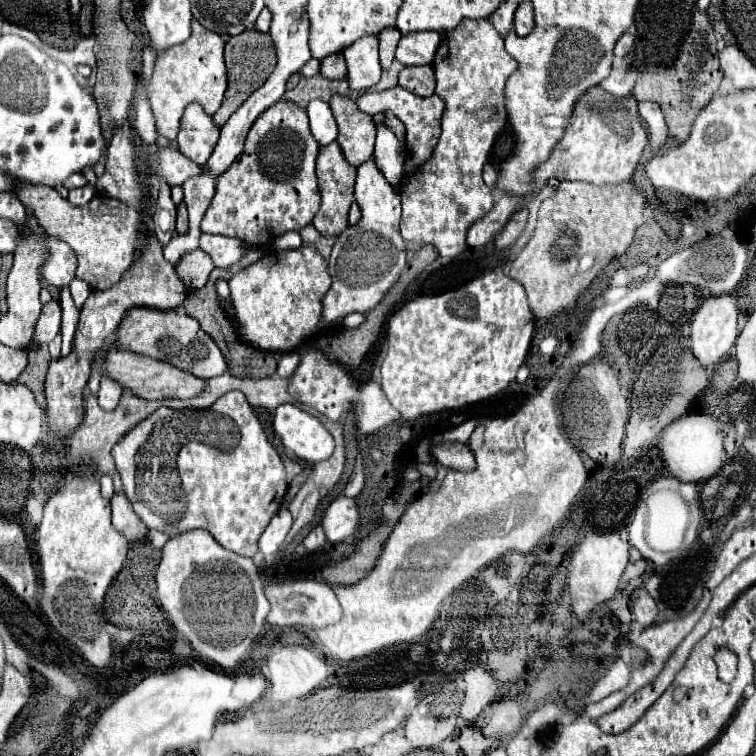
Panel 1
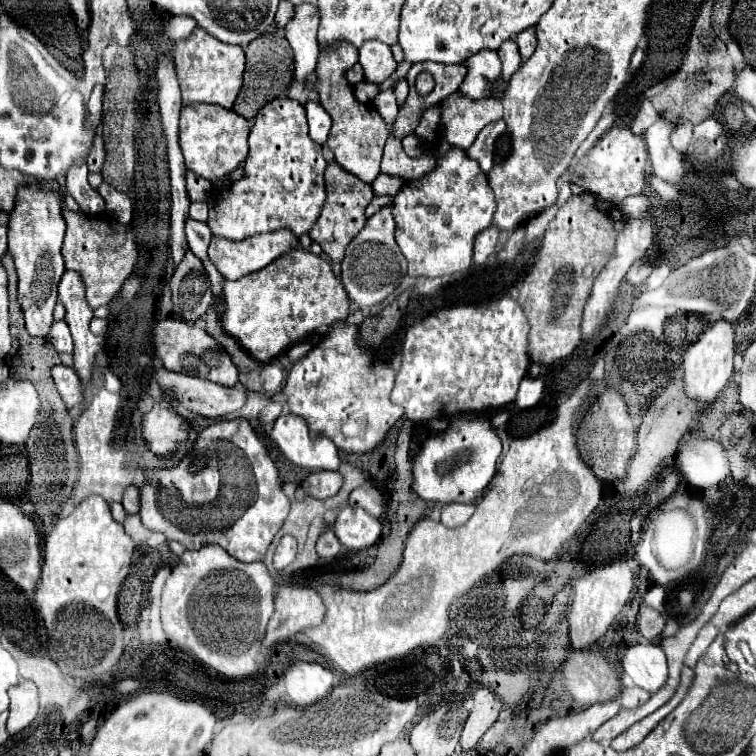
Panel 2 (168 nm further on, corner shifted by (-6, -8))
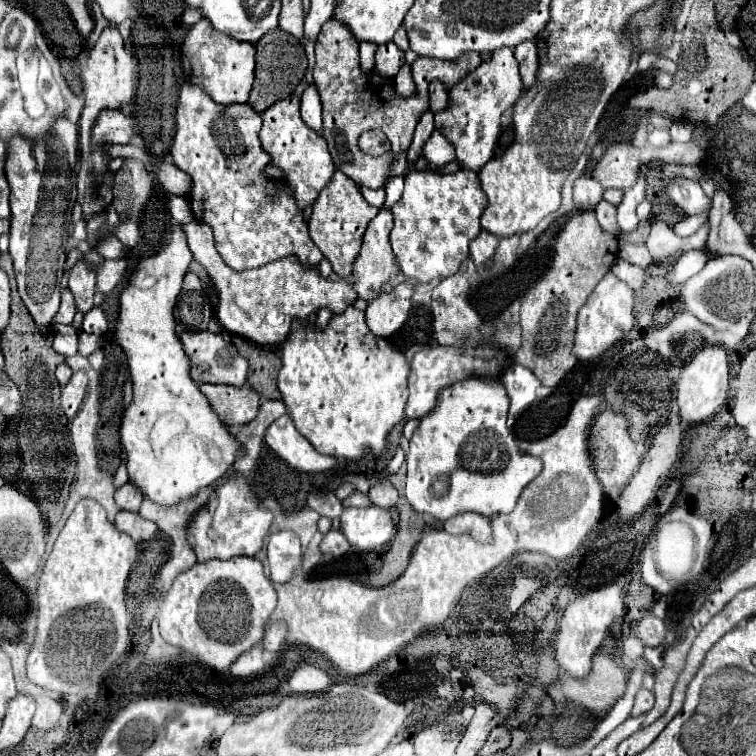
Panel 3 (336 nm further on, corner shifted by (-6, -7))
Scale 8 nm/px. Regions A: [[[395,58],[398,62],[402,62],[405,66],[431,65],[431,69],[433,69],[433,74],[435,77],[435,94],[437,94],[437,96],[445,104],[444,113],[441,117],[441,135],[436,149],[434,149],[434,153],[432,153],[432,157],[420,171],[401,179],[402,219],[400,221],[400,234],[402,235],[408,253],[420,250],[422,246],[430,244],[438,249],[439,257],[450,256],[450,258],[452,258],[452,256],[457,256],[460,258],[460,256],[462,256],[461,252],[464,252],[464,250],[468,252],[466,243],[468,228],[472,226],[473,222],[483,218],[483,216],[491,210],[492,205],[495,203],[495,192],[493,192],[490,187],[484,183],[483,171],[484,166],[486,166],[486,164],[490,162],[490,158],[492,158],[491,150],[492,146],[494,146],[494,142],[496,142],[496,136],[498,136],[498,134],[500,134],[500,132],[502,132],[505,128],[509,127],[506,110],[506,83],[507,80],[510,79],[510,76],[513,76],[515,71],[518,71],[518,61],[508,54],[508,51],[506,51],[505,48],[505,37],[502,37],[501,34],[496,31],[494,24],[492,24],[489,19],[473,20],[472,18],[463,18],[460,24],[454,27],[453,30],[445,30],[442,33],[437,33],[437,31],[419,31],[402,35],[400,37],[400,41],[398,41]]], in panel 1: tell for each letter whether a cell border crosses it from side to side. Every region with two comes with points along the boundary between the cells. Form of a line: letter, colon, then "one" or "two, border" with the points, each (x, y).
A: two, border (441, 33), (430, 62), (431, 64)

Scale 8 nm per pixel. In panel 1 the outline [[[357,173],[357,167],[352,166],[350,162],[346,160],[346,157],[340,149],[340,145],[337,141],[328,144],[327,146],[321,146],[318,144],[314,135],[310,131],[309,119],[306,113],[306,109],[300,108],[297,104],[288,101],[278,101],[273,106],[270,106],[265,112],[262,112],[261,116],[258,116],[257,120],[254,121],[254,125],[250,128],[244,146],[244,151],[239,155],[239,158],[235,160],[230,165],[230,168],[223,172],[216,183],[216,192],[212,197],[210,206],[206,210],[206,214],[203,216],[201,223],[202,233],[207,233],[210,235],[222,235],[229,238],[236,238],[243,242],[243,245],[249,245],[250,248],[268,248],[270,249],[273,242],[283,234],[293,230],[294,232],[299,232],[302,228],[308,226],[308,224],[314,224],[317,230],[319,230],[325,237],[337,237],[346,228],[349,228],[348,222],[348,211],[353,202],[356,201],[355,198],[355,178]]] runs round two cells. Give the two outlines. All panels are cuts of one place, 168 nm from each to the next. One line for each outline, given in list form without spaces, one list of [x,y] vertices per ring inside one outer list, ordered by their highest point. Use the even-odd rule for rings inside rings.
[[[278,101],[273,106],[270,106],[265,112],[262,112],[261,116],[258,116],[257,120],[254,121],[254,125],[250,128],[244,146],[244,151],[239,155],[239,158],[235,160],[230,165],[230,168],[223,172],[216,183],[216,192],[212,197],[210,206],[206,210],[206,214],[203,216],[201,223],[202,233],[207,233],[210,235],[222,235],[229,238],[236,238],[243,242],[243,245],[249,245],[250,248],[268,248],[270,249],[273,242],[283,234],[293,230],[294,232],[299,232],[302,228],[308,226],[312,222],[316,212],[318,212],[321,204],[321,196],[319,193],[319,186],[317,182],[317,176],[315,173],[316,159],[318,151],[321,145],[318,144],[314,135],[310,131],[309,119],[306,113],[306,109],[300,108],[297,104],[288,101]]]
[[[337,141],[321,146],[317,154],[315,173],[321,196],[321,204],[318,212],[316,212],[311,224],[314,224],[325,237],[337,237],[346,228],[349,228],[348,211],[355,198],[355,178],[357,167],[352,166],[346,160],[346,157],[340,149]]]

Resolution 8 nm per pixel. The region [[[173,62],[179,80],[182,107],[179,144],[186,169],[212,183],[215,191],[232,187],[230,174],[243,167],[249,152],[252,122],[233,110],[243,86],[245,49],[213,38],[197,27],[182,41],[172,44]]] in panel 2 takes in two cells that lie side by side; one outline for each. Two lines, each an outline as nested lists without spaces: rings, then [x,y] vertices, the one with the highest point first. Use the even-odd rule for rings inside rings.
[[[197,27],[184,40],[172,44],[172,55],[183,104],[206,103],[233,109],[243,86],[245,49],[213,38],[208,32]]]
[[[183,104],[179,117],[179,144],[186,169],[212,183],[215,191],[232,187],[230,174],[243,167],[249,152],[252,122],[233,109],[216,104]]]

